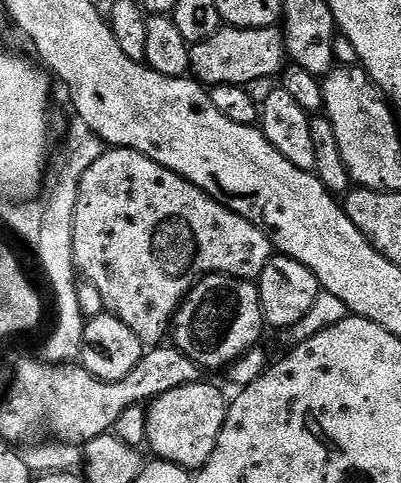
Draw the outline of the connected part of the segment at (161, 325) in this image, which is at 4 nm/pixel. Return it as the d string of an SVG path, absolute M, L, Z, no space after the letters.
M109 148L82 175L80 190L78 191L77 207L74 211L73 227L73 261L76 264L79 276L87 284L93 285L99 291L104 299L107 312L113 313L118 319L122 319L122 323L126 323L126 327L130 327L130 331L134 331L134 335L138 335L138 339L146 347L159 346L163 342L160 340L163 337L167 338L169 336L176 319L176 312L184 304L184 300L186 300L193 287L199 281L203 281L205 277L223 275L225 277L238 277L241 281L255 282L262 275L262 271L274 256L272 241L262 230L254 227L254 223L242 219L242 215L230 211L225 205L218 203L210 195L203 193L198 187L194 187L194 183L182 179L182 175L178 175L174 171L162 167L162 163L154 163L154 159L150 159L133 149Z

